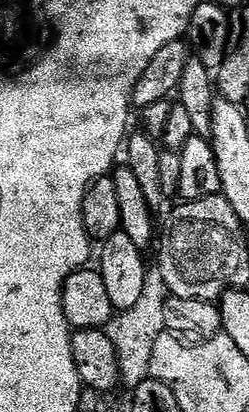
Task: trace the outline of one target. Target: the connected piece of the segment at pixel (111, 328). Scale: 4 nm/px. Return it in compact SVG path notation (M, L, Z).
M158 266L147 269L144 289L141 290L141 299L135 306L125 312L119 312L112 317L106 326L106 334L113 346L117 348L119 365L122 370L122 383L128 389L134 390L141 382L150 379L151 354L157 338L166 331L165 306L170 296L165 278Z

